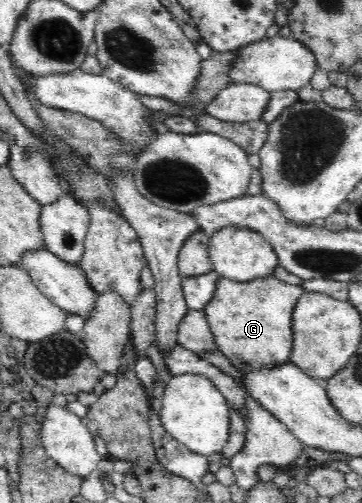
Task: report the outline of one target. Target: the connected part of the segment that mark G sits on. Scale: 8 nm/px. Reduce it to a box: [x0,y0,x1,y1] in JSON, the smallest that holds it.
[203,275,304,372]

